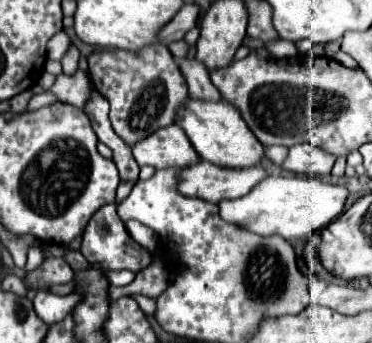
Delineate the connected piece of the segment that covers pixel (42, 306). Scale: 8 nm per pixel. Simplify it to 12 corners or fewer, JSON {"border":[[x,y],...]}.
{"border":[[37,293],[33,307],[45,325],[61,323],[79,295]]}

